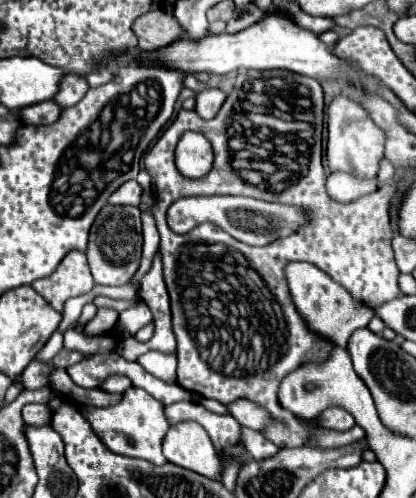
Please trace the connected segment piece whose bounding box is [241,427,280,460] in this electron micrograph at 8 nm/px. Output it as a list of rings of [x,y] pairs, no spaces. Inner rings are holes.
[[[242,427],[241,439],[250,455],[256,460],[269,458],[280,450],[279,447],[265,439],[262,434],[247,427]]]

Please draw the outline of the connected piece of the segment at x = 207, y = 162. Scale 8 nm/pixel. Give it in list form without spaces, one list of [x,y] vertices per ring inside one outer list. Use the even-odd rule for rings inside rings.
[[[201,134],[183,136],[183,140],[179,140],[175,150],[175,166],[185,178],[199,180],[207,176],[213,168],[213,160],[211,144]]]

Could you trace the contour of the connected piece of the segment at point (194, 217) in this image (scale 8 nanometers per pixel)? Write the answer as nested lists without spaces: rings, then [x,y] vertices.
[[[209,196],[209,198],[180,198],[174,202],[167,212],[167,223],[171,230],[178,234],[185,234],[195,228],[201,222],[213,222],[219,228],[223,228],[227,234],[237,238],[239,242],[253,244],[253,246],[265,246],[271,244],[277,238],[293,234],[303,222],[305,214],[299,208],[283,206],[283,204],[271,204],[257,198],[245,198],[245,196]]]

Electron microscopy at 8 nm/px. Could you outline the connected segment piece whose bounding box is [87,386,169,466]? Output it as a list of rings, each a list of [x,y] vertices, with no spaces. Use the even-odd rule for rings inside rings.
[[[133,386],[123,394],[123,400],[119,404],[109,406],[109,422],[103,422],[101,418],[103,418],[103,410],[99,410],[99,422],[95,418],[93,420],[87,418],[87,420],[93,426],[93,432],[101,438],[101,442],[115,454],[145,458],[155,466],[163,466],[167,462],[161,452],[161,444],[169,430],[169,424],[163,414],[163,404],[151,398],[151,394]]]

